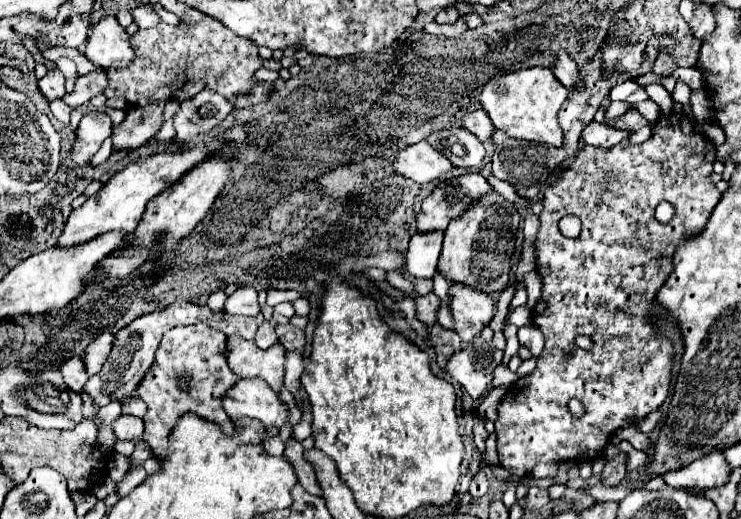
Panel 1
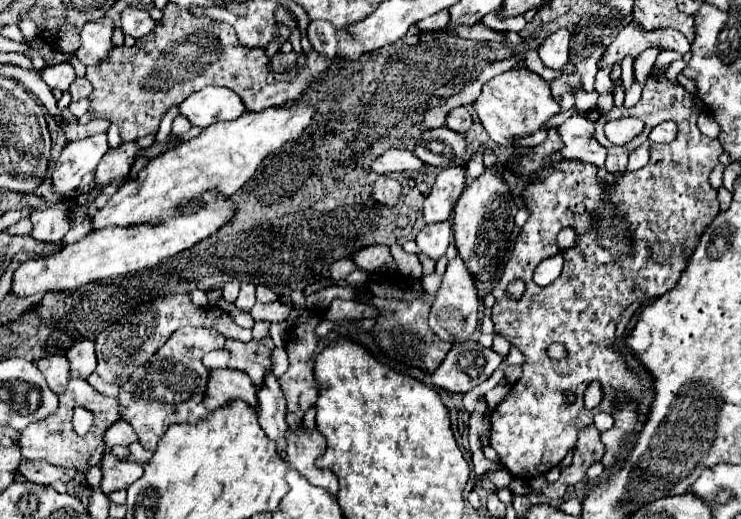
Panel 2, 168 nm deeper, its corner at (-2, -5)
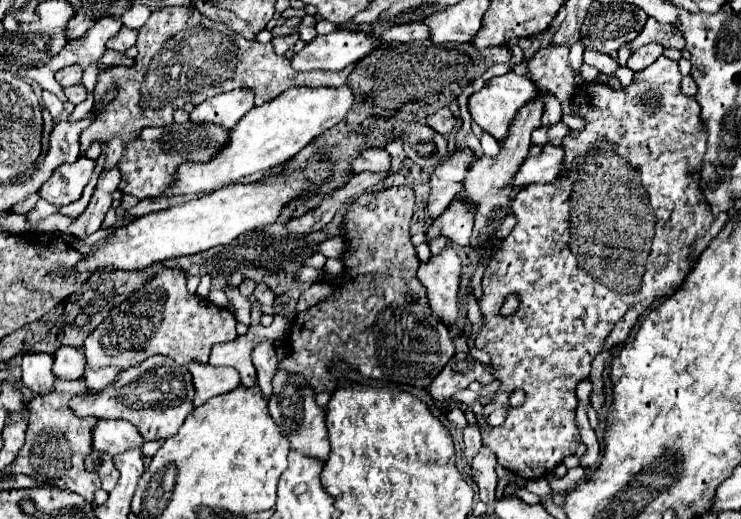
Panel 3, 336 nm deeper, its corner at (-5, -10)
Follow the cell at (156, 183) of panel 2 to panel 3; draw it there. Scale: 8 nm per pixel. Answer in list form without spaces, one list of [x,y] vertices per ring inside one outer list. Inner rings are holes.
[[[348,84],[340,88],[332,86],[298,86],[282,92],[278,98],[270,100],[268,104],[252,108],[240,124],[236,124],[230,132],[230,142],[214,160],[208,164],[194,164],[186,162],[176,170],[174,186],[164,192],[164,196],[174,194],[196,194],[196,192],[210,192],[222,188],[224,184],[234,184],[238,178],[254,174],[258,170],[268,170],[292,156],[296,156],[304,146],[308,146],[316,136],[324,130],[336,126],[350,106],[354,104],[354,92]]]

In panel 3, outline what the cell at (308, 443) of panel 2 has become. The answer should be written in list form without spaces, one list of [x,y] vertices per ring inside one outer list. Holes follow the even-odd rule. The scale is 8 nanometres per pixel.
[[[282,366],[276,368],[274,378],[272,378],[272,394],[268,398],[268,406],[270,406],[270,414],[274,422],[278,424],[280,432],[286,434],[294,450],[306,456],[316,456],[320,460],[326,460],[330,454],[330,442],[328,442],[328,430],[326,430],[326,410],[316,404],[314,396],[316,394],[312,386],[304,380],[302,374],[288,372]]]

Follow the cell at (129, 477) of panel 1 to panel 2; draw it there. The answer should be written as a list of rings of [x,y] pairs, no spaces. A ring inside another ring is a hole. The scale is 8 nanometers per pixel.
[[[107,451],[101,459],[101,471],[103,471],[103,481],[101,481],[101,491],[105,495],[113,491],[127,489],[131,483],[135,483],[143,475],[143,465],[135,461],[121,461],[117,459],[111,451]]]

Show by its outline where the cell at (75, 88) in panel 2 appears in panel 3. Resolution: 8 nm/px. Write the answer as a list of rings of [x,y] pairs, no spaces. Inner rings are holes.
[[[82,84],[64,90],[64,94],[66,94],[66,98],[68,98],[72,104],[80,104],[80,102],[86,100],[86,88],[84,88]]]

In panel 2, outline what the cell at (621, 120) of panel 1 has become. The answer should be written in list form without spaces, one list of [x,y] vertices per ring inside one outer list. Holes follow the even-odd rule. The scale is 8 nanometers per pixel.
[[[659,71],[659,79],[649,77],[647,87],[643,89],[641,101],[631,107],[613,107],[607,115],[601,115],[597,121],[597,141],[607,147],[609,157],[605,161],[607,171],[623,171],[623,177],[619,185],[611,191],[605,191],[601,183],[597,181],[597,167],[571,159],[563,163],[553,163],[549,169],[541,171],[541,175],[523,191],[525,207],[531,211],[531,217],[523,225],[521,233],[517,235],[517,243],[513,249],[511,259],[505,265],[505,271],[501,279],[493,285],[493,295],[497,299],[493,307],[493,323],[495,331],[505,335],[513,345],[517,345],[525,355],[523,365],[523,377],[511,387],[507,397],[493,409],[491,413],[491,435],[489,445],[497,451],[499,463],[515,477],[515,479],[533,479],[539,475],[545,475],[549,469],[559,465],[563,457],[575,447],[577,443],[577,431],[581,427],[587,427],[593,423],[593,417],[601,411],[605,413],[617,413],[617,393],[625,393],[629,399],[639,401],[643,397],[641,391],[641,377],[633,373],[625,365],[625,355],[617,351],[615,347],[623,347],[623,339],[619,335],[625,335],[625,329],[631,321],[631,317],[637,313],[637,309],[629,309],[633,305],[639,307],[637,299],[649,299],[653,295],[663,295],[669,289],[675,287],[681,271],[685,269],[689,251],[693,251],[693,243],[697,243],[697,235],[703,231],[703,227],[719,213],[719,201],[717,201],[717,189],[711,187],[709,175],[713,167],[719,163],[719,155],[723,153],[721,143],[717,139],[705,137],[697,127],[697,117],[701,109],[693,101],[693,97],[677,83],[663,77],[663,71]],[[613,117],[639,117],[645,123],[645,129],[641,135],[637,135],[633,141],[625,145],[613,145],[603,131],[605,119]],[[661,121],[677,121],[679,133],[673,143],[651,143],[651,159],[643,169],[627,171],[629,155],[649,139],[649,133],[655,125]],[[601,219],[609,219],[607,233],[603,231]],[[561,227],[575,227],[577,231],[577,243],[573,249],[561,253],[565,259],[561,275],[547,287],[539,287],[533,283],[533,271],[539,265],[539,261],[553,257],[559,253],[557,247],[557,233]],[[511,281],[523,281],[525,293],[519,299],[511,299],[507,293],[507,285]],[[551,343],[563,343],[567,349],[567,359],[553,361],[547,355],[547,347]],[[591,381],[599,381],[603,385],[603,401],[595,411],[587,411],[583,407],[583,393]],[[571,393],[575,397],[573,403],[565,401],[565,395]]]

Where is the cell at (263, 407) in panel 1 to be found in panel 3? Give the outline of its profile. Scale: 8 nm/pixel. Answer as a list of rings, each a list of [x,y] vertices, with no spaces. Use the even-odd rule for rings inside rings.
[[[188,364],[192,374],[192,384],[196,390],[194,406],[204,404],[208,398],[226,394],[240,384],[240,376],[232,372],[232,368],[216,368],[210,364]]]

